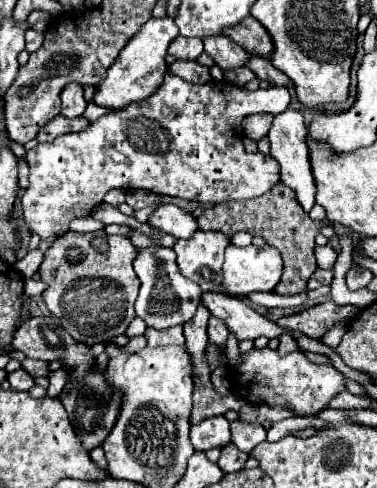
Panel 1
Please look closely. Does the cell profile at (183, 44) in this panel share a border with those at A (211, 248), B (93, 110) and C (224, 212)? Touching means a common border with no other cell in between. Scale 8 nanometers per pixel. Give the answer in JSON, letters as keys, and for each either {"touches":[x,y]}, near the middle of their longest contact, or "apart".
{"A":"apart","B":"apart","C":"apart"}

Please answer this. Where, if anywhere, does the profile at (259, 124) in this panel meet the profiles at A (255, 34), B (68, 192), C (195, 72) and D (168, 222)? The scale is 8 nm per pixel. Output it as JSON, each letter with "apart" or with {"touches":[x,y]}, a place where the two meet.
{"A":"apart","B":{"touches":[252,113]},"C":"apart","D":"apart"}

